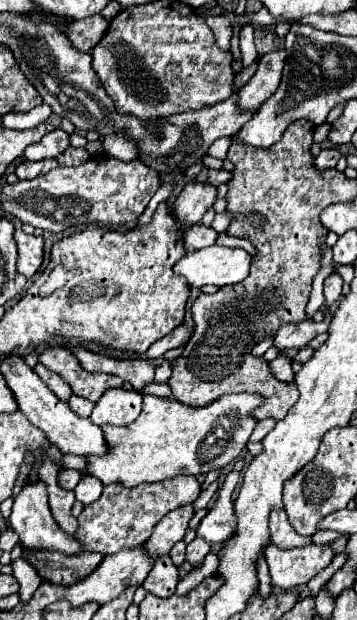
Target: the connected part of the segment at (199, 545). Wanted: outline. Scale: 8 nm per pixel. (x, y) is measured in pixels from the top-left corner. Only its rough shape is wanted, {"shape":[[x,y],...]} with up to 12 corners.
{"shape":[[195,537],[187,545],[185,559],[199,567],[211,551],[209,543]]}

